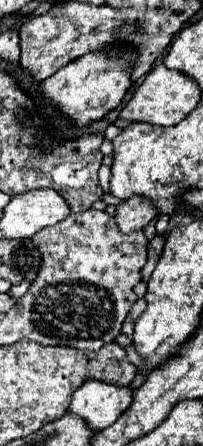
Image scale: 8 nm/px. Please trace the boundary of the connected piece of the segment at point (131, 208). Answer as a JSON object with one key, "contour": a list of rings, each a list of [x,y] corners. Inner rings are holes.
{"contour":[[[131,196],[129,200],[125,200],[117,206],[115,222],[123,234],[131,234],[131,232],[143,230],[157,216],[159,216],[159,212],[155,210],[155,206],[149,198]]]}

